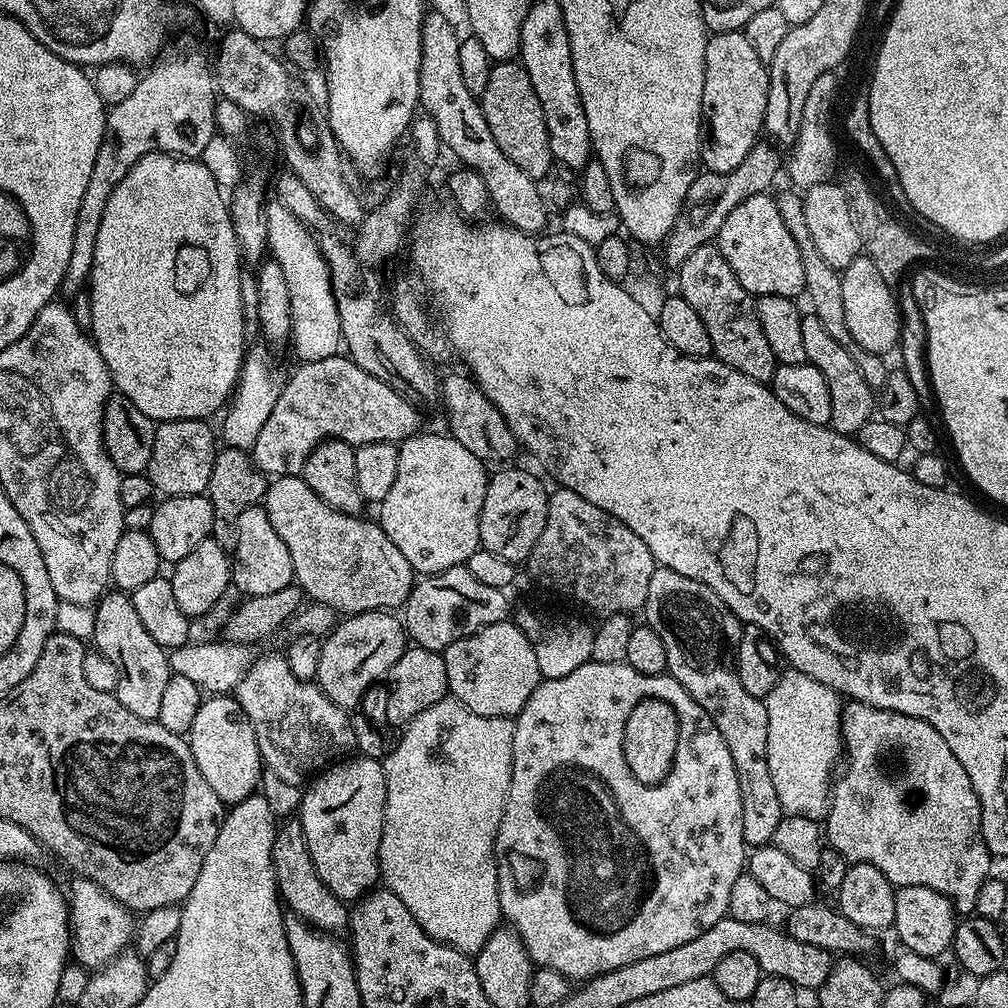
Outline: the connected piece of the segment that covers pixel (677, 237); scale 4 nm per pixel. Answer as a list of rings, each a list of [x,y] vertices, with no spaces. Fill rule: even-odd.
[[[757,142],[750,150],[750,154],[746,154],[746,158],[742,158],[742,162],[734,166],[734,170],[729,172],[704,170],[697,175],[686,194],[684,205],[670,234],[662,245],[664,260],[672,270],[679,269],[680,264],[686,262],[690,254],[694,254],[694,250],[698,250],[703,244],[713,243],[719,237],[722,222],[726,222],[730,210],[734,210],[738,202],[746,202],[746,198],[763,196],[769,191],[768,187],[775,182],[776,175],[779,172],[781,175],[782,172],[782,156],[780,160],[779,154],[775,151],[779,152],[771,143]]]

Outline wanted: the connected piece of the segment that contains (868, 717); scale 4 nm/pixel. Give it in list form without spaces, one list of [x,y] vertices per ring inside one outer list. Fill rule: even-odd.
[[[848,702],[842,708],[842,752],[846,757],[844,777],[833,783],[826,813],[827,847],[838,850],[851,863],[878,866],[893,886],[930,886],[946,897],[957,913],[975,913],[978,890],[990,878],[994,857],[982,838],[978,794],[974,794],[962,762],[954,758],[954,750],[946,746],[946,738],[925,720]]]

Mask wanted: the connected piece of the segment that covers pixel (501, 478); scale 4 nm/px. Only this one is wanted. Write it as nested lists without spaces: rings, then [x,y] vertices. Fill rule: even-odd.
[[[512,466],[501,467],[489,475],[480,515],[480,547],[519,565],[527,561],[534,550],[534,542],[538,542],[538,537],[542,535],[542,526],[546,526],[550,492],[544,489],[543,482],[534,473],[524,468],[508,467]]]

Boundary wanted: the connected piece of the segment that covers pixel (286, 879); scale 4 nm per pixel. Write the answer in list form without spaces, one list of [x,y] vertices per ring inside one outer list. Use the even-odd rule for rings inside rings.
[[[285,819],[277,827],[272,861],[274,862],[276,888],[280,891],[281,901],[295,915],[301,916],[313,928],[329,934],[340,934],[343,928],[345,931],[349,927],[349,905],[338,899],[328,889],[326,882],[322,882],[322,878],[318,878],[318,874],[314,870],[314,862],[310,858],[310,850],[306,846],[306,834],[302,830],[299,819]]]

